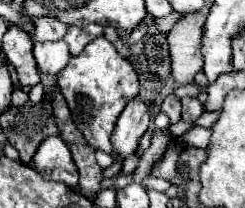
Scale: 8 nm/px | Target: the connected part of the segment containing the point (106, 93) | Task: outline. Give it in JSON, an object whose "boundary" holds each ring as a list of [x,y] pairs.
{"boundary":[[[100,36],[94,42],[90,42],[82,50],[82,54],[70,58],[68,66],[58,74],[58,86],[68,102],[76,128],[84,134],[84,140],[90,144],[90,148],[114,156],[110,144],[114,124],[120,112],[124,110],[126,102],[134,98],[140,90],[140,82],[132,64],[120,58],[116,48],[104,36]]]}

